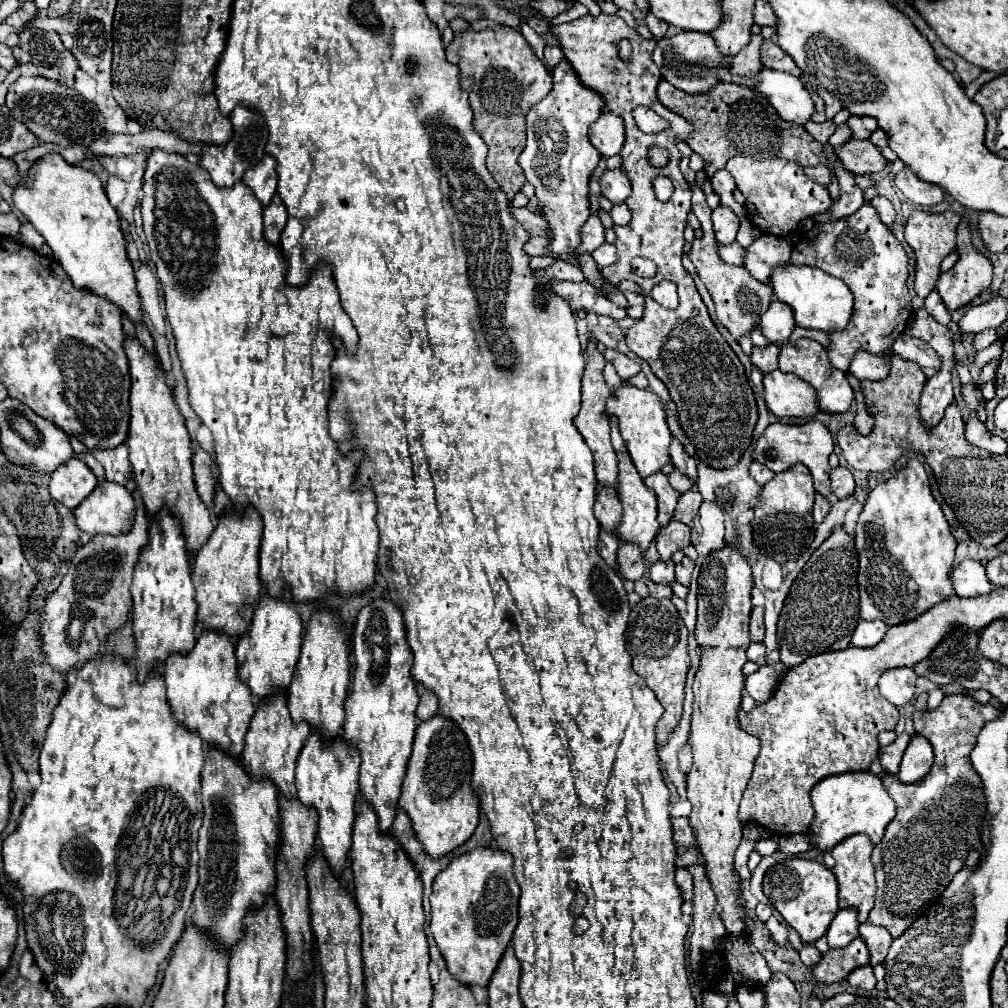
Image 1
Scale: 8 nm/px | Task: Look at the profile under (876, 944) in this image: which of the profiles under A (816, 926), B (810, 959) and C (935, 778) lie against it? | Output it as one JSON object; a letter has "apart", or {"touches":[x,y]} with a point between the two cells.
{"A":"apart","B":"apart","C":{"touches":[882,927]}}

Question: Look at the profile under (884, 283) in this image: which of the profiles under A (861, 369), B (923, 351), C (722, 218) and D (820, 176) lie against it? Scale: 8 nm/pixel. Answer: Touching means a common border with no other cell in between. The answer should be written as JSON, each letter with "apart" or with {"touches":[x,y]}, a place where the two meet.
{"A":{"touches":[866,351]},"B":{"touches":[894,341]},"C":"apart","D":"apart"}

